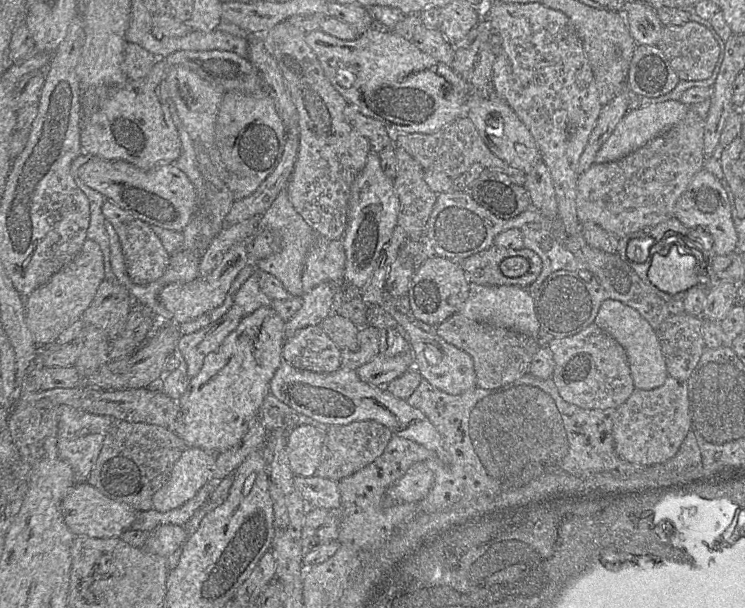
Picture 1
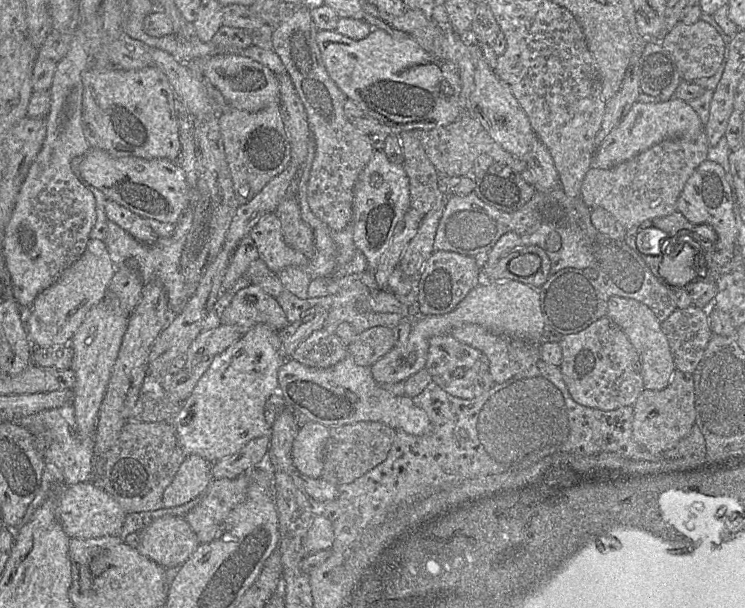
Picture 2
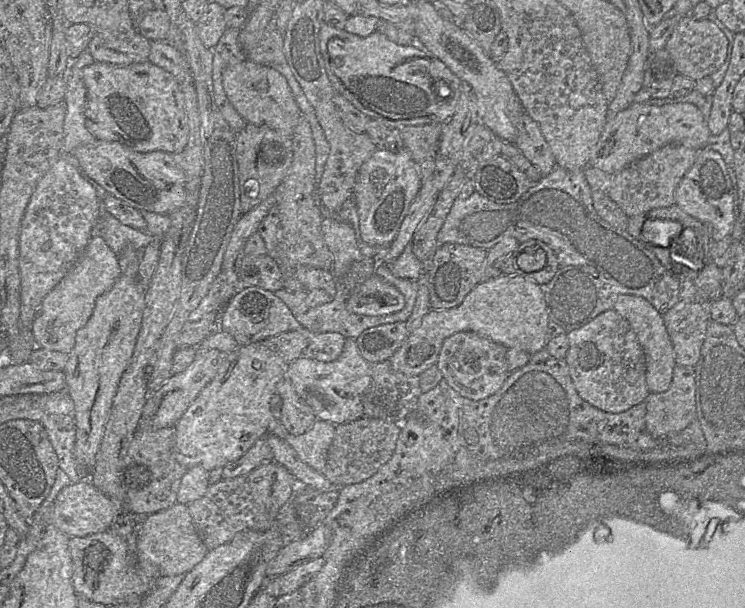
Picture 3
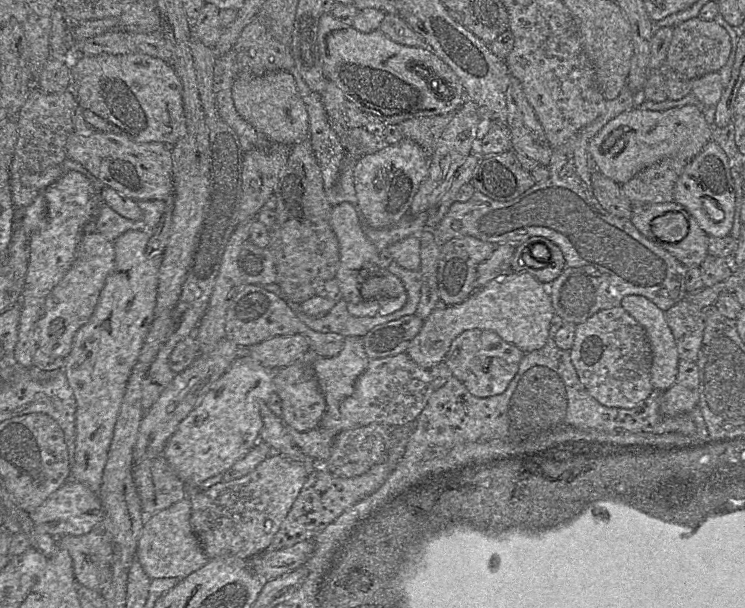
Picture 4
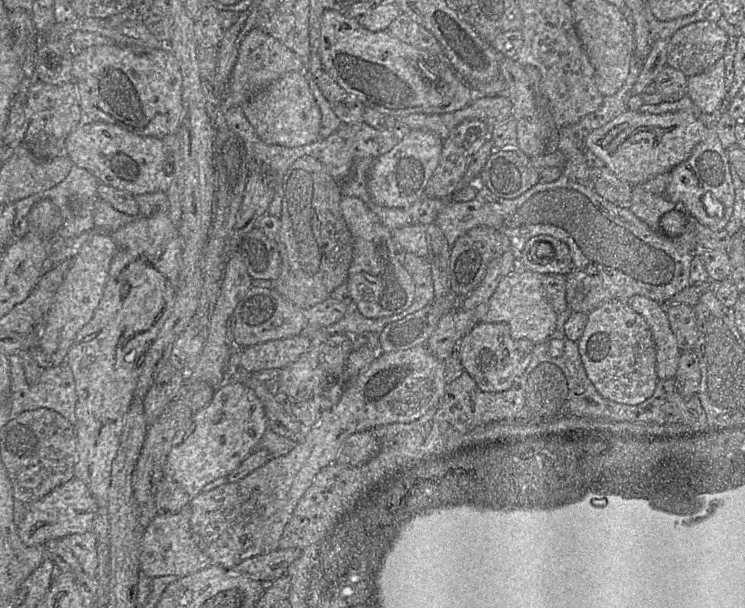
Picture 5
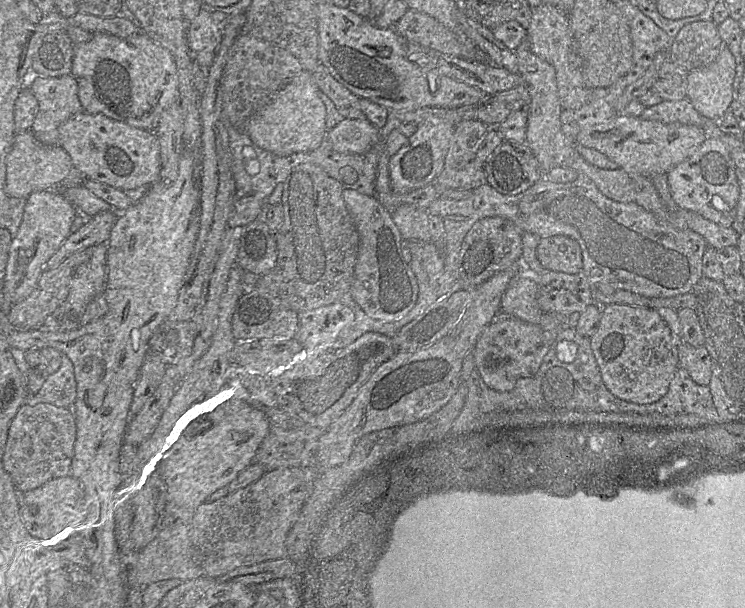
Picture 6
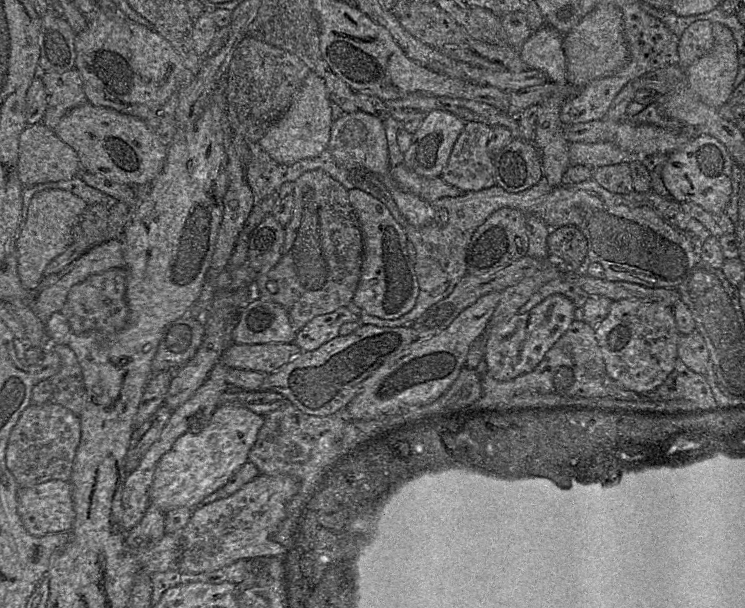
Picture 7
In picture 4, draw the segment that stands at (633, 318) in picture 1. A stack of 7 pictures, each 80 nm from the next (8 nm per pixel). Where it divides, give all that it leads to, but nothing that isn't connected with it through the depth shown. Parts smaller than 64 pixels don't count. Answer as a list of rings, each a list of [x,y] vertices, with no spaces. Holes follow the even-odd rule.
[[[642,295],[625,296],[620,306],[644,328],[652,351],[651,383],[664,392],[674,384],[680,361],[665,312]]]

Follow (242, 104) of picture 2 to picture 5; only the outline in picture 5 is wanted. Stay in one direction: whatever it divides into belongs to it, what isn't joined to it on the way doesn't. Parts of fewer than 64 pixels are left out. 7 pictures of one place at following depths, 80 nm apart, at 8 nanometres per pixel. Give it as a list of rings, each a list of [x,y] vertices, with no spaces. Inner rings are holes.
[[[288,72],[257,92],[242,106],[245,117],[265,143],[298,147],[319,139],[321,112],[310,90],[308,78],[304,73]]]

